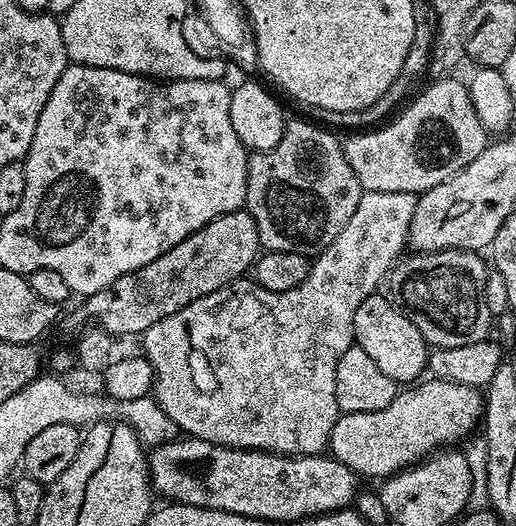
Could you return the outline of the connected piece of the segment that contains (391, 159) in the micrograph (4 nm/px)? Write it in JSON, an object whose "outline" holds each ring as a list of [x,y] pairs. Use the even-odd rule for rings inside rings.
{"outline":[[[456,77],[437,78],[432,81],[436,83],[430,84],[383,125],[349,134],[349,139],[343,140],[346,161],[350,161],[364,191],[401,191],[419,197],[464,171],[488,146],[490,132],[475,112],[469,84],[464,79],[452,78]]]}

